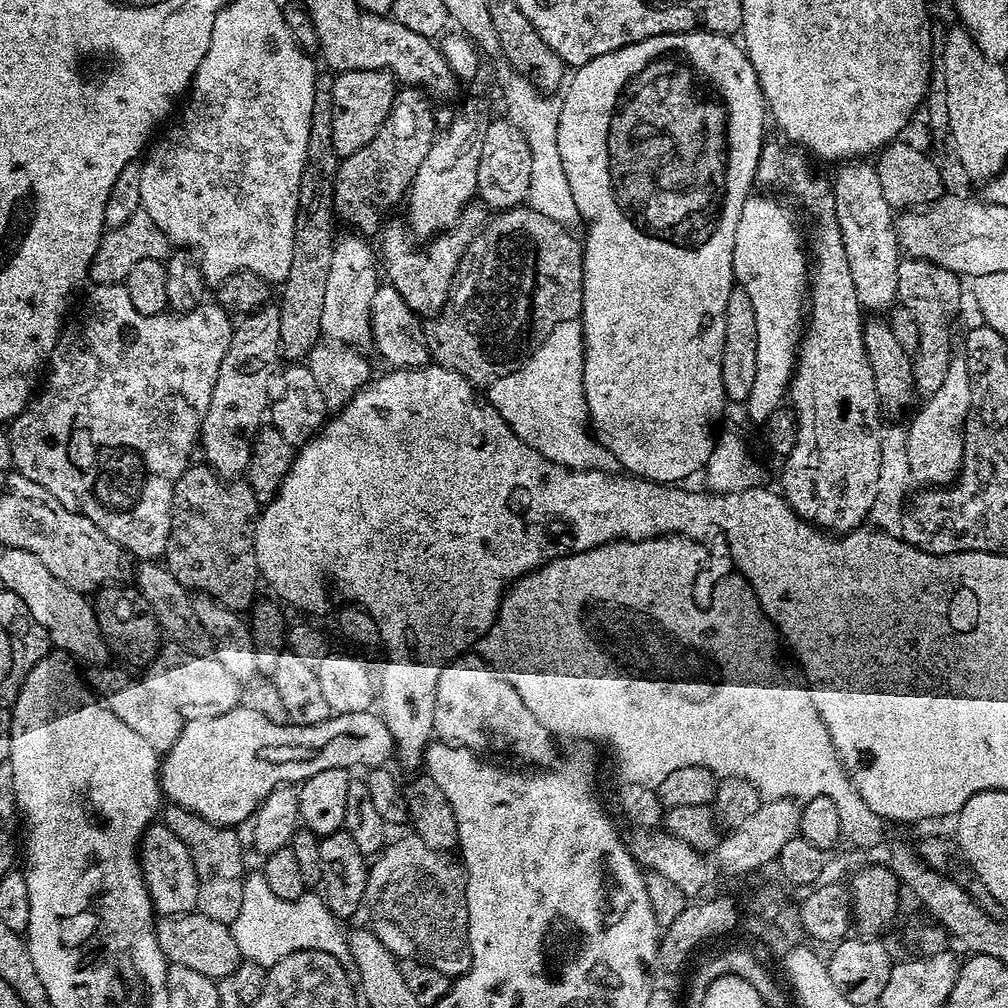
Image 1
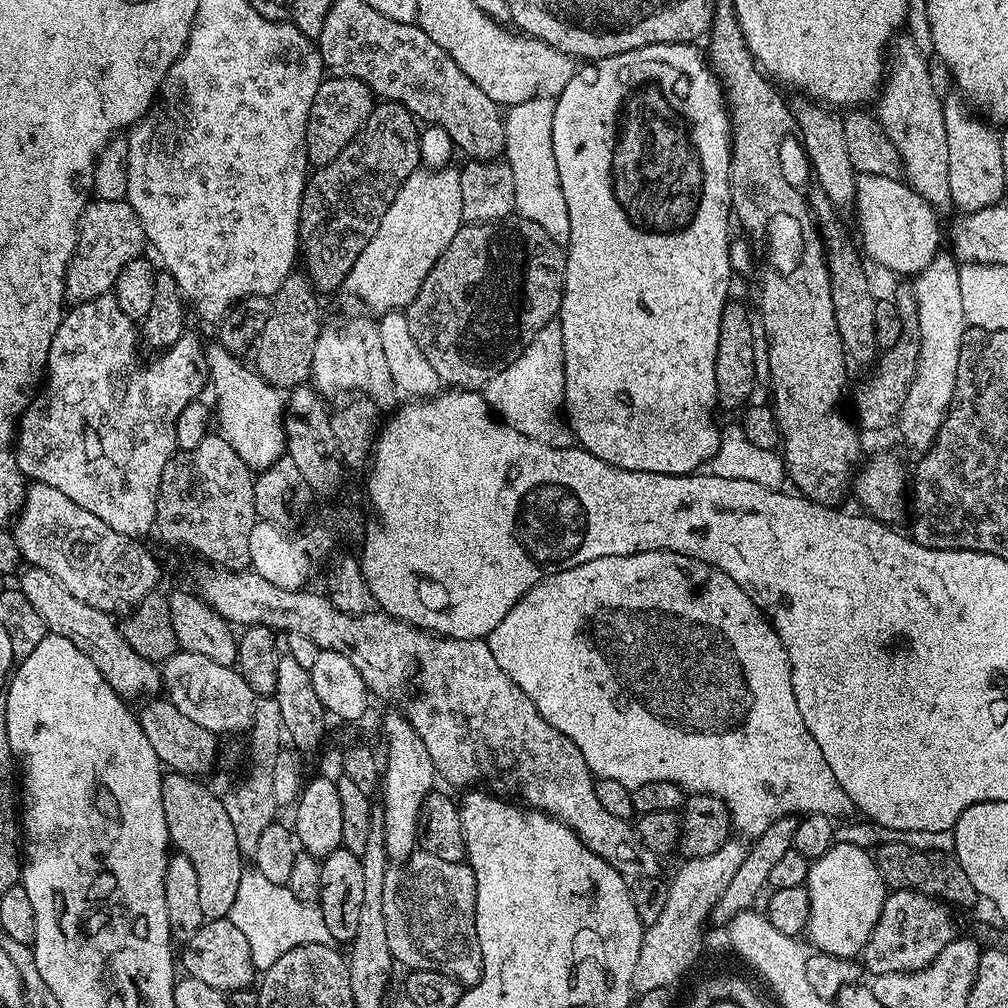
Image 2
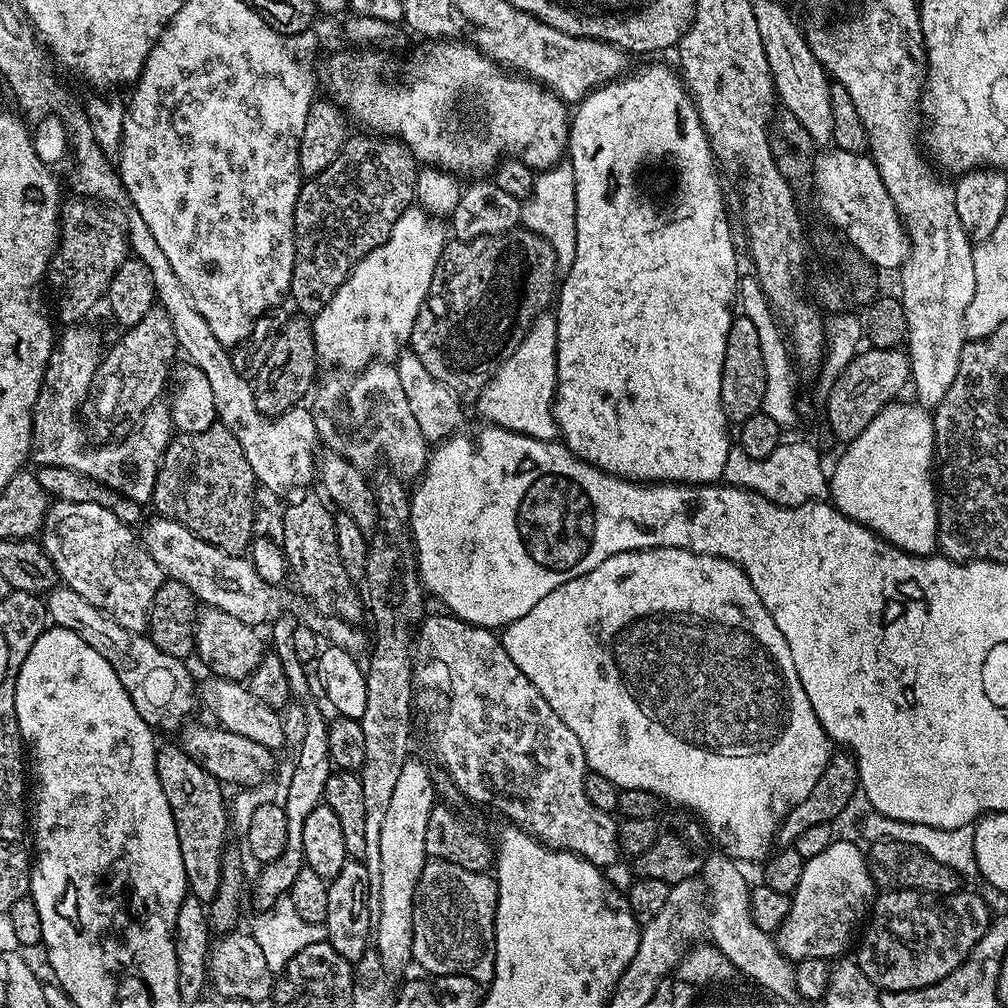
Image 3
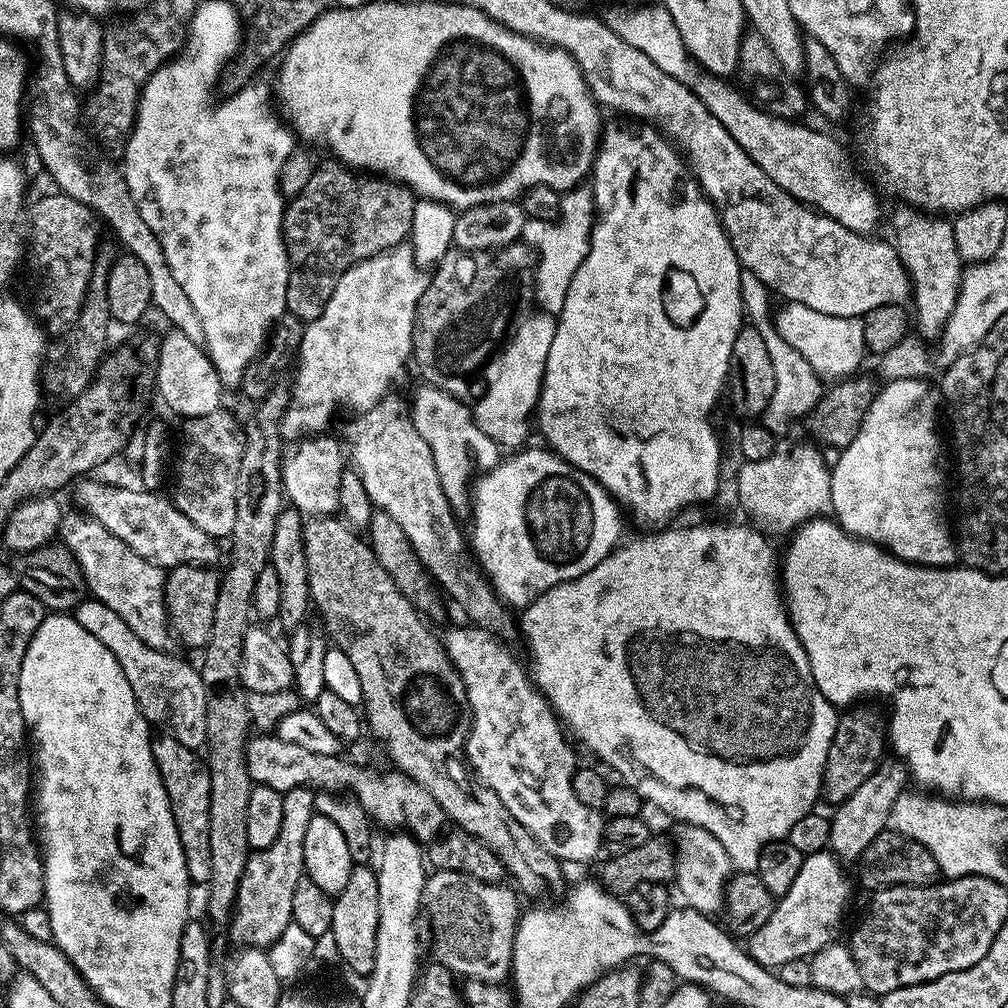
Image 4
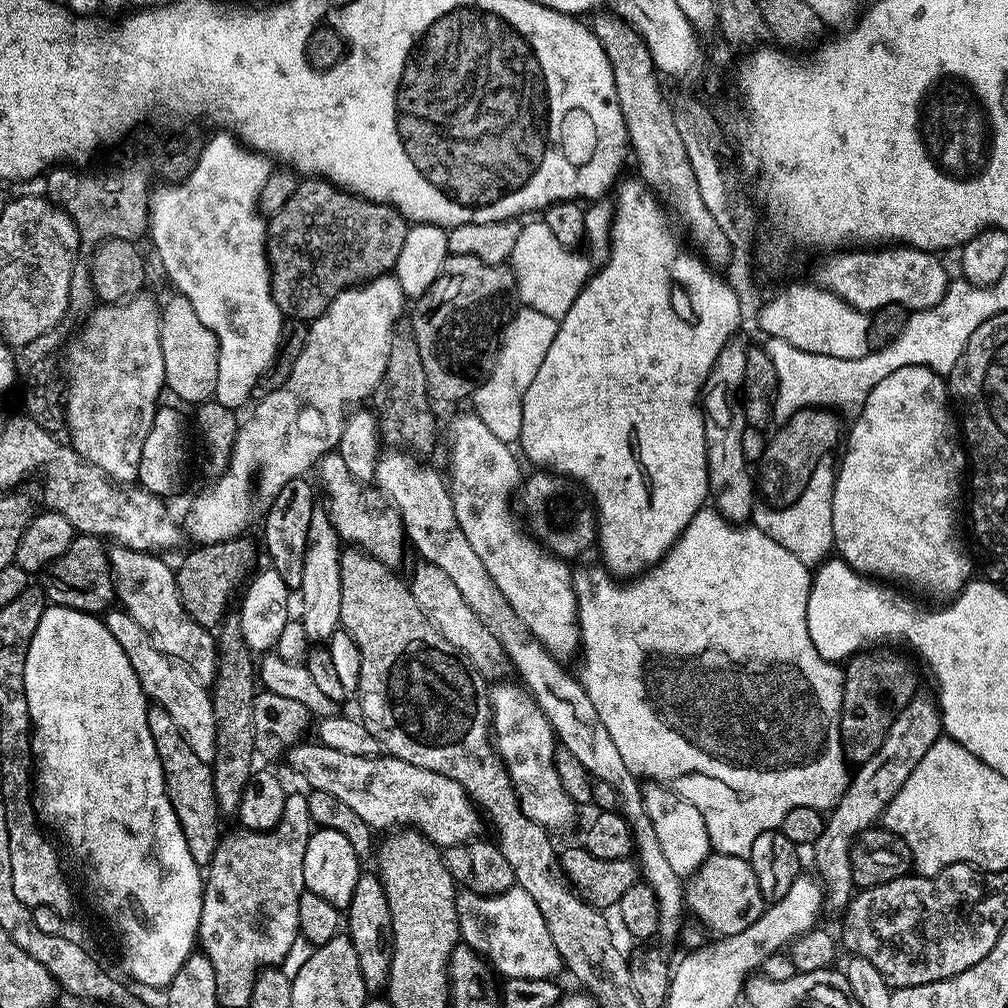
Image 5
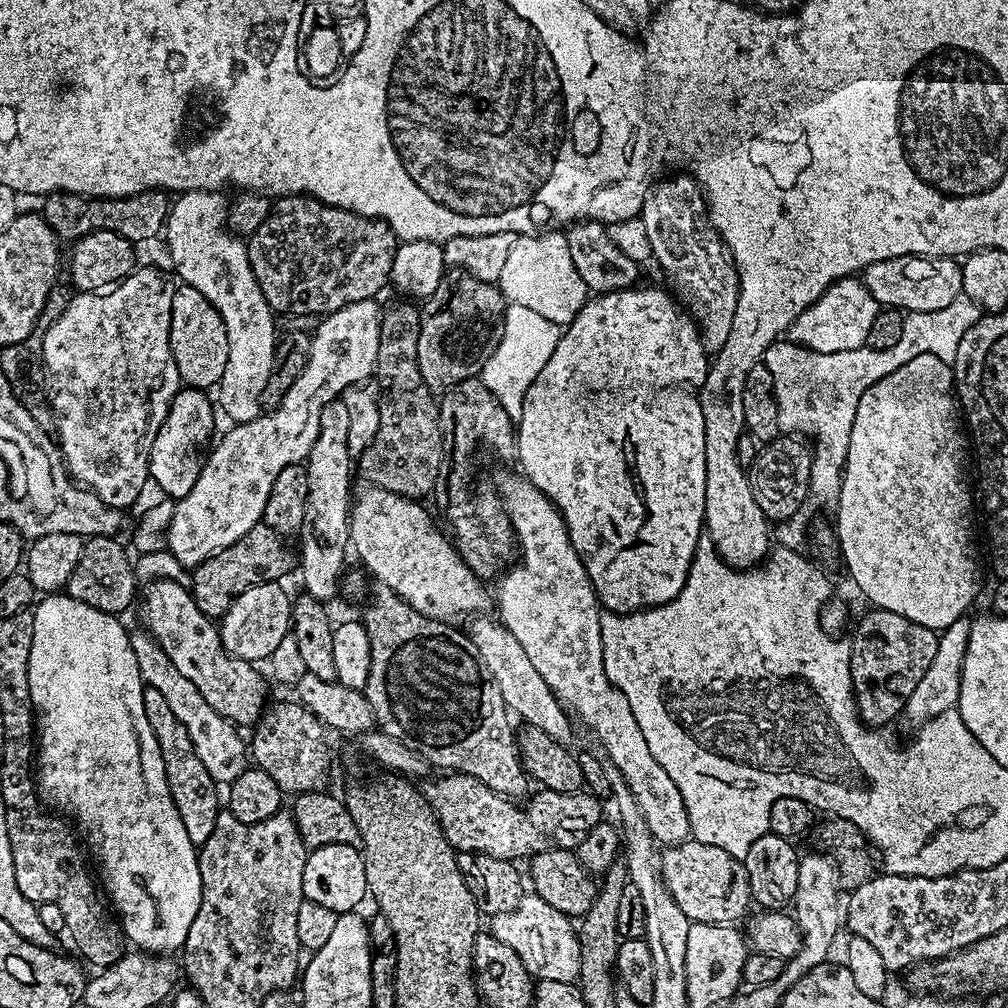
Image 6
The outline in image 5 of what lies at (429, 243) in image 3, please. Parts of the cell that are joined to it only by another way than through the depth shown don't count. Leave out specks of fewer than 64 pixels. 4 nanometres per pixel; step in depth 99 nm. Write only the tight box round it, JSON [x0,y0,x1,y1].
[182,274,406,545]

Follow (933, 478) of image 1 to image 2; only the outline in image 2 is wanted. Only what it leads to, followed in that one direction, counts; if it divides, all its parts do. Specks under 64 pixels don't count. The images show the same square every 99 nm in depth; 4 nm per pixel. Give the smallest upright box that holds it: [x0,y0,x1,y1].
[898,254,966,450]

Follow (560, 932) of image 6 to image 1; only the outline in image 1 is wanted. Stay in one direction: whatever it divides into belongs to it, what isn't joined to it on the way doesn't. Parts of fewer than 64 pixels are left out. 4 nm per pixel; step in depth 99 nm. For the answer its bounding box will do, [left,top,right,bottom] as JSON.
[363,834,466,978]

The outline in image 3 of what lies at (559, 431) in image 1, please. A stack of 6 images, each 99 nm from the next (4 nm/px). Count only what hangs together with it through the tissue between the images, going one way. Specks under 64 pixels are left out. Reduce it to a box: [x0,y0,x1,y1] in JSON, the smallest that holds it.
[475,310,558,440]

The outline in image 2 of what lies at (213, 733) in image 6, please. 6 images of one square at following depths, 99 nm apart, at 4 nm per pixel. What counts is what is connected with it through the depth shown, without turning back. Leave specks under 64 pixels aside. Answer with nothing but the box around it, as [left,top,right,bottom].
[18,566,161,698]

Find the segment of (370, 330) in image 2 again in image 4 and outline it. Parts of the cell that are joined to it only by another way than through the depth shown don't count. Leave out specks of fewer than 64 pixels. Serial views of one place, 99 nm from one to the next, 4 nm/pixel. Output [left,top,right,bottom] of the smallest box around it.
[342,394,512,632]

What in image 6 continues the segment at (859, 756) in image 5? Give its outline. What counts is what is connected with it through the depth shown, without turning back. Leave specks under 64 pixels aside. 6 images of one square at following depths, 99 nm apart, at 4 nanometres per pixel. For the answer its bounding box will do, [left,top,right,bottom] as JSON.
[850,607,939,726]

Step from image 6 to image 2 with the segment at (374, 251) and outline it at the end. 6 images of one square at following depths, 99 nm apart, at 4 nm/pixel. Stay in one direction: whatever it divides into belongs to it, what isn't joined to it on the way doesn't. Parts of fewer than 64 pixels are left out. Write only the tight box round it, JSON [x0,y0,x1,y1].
[300,101,421,293]

